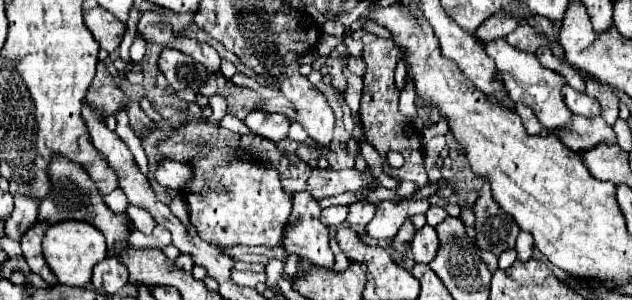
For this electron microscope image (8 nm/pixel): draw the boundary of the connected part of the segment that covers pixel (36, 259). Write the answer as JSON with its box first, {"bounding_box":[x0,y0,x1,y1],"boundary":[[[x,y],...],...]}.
{"bounding_box":[20,220,56,284],"boundary":[[[36,220],[20,238],[20,246],[22,246],[22,252],[24,252],[24,258],[30,266],[32,272],[40,274],[46,282],[50,284],[56,284],[54,280],[54,272],[50,272],[50,266],[46,264],[44,256],[42,256],[42,238],[44,238],[44,232],[48,228],[48,222],[40,222]]]}

